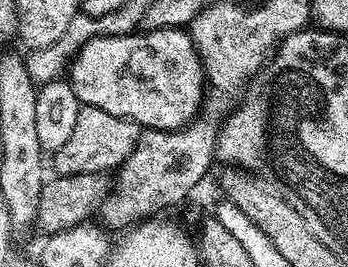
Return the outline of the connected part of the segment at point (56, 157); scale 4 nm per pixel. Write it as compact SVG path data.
M79 107L76 124L72 126L72 134L64 142L64 146L60 146L60 150L53 153L52 160L54 160L55 168L53 171L59 176L78 176L79 174L88 174L89 172L105 173L107 171L106 168L115 169L123 163L131 150L133 150L139 131L138 125L133 124L130 120L108 114L99 108Z

